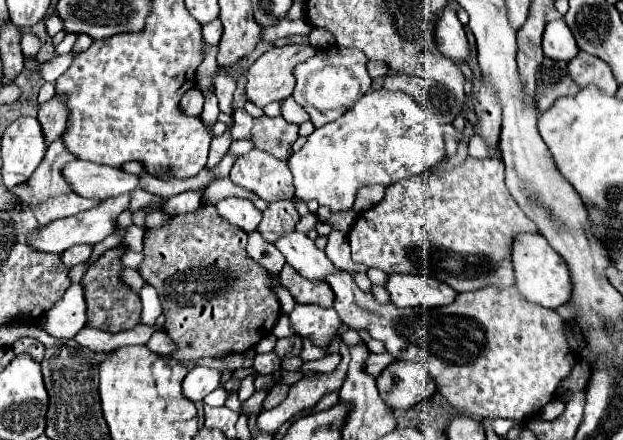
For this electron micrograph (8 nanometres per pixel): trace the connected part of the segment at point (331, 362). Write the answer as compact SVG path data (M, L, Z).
M332 354L325 356L324 358L319 360L307 361L301 366L301 369L299 369L298 371L300 371L302 374L307 373L307 371L331 373L337 368L340 361L340 354Z

